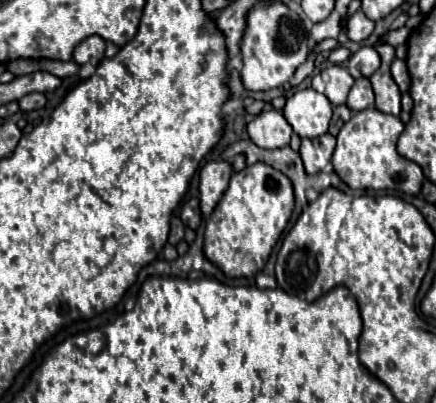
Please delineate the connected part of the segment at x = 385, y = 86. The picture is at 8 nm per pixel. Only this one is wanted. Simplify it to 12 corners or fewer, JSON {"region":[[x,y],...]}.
{"region":[[377,47],[381,67],[371,75],[375,107],[399,115],[401,91],[391,77],[395,49]]}

